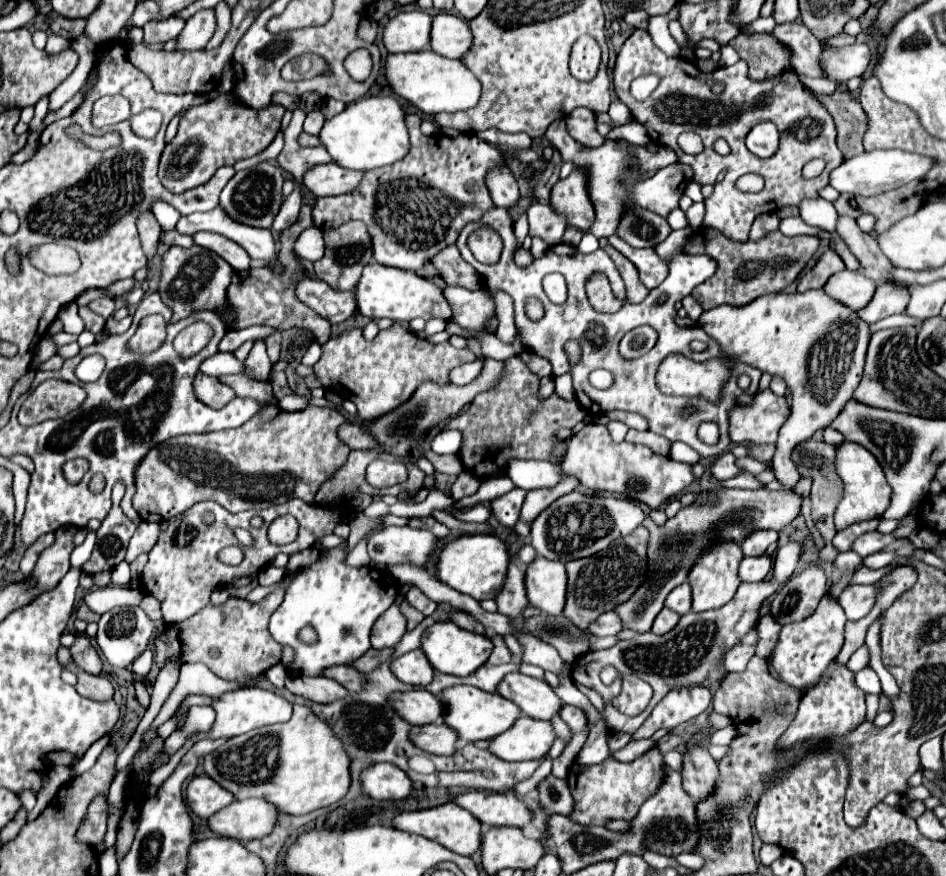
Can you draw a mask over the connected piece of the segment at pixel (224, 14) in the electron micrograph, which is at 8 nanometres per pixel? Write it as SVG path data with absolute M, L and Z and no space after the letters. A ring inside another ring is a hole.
M225 1L219 2L214 8L216 14L217 28L212 40L206 44L206 50L216 48L218 44L222 44L225 36L231 28L231 9Z

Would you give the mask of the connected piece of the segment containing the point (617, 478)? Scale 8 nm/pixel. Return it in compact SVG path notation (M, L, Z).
M586 424L570 438L568 452L560 468L566 476L574 476L582 486L590 490L624 494L636 502L646 504L650 510L664 508L676 496L686 492L696 480L696 476L692 474L692 466L688 464L680 464L668 456L660 456L642 444L616 444L610 438L608 428L602 424Z

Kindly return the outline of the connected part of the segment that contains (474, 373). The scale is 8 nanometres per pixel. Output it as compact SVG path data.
M474 360L474 362L470 362L470 364L462 364L460 368L454 368L454 370L452 370L450 382L456 384L456 386L470 384L474 378L480 376L482 368L484 368L484 362L482 362L482 360Z

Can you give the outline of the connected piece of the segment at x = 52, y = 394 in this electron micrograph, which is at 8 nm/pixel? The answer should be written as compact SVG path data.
M46 380L26 398L18 412L18 420L22 426L30 426L48 418L66 416L84 402L84 396L86 392L78 384L66 380Z

